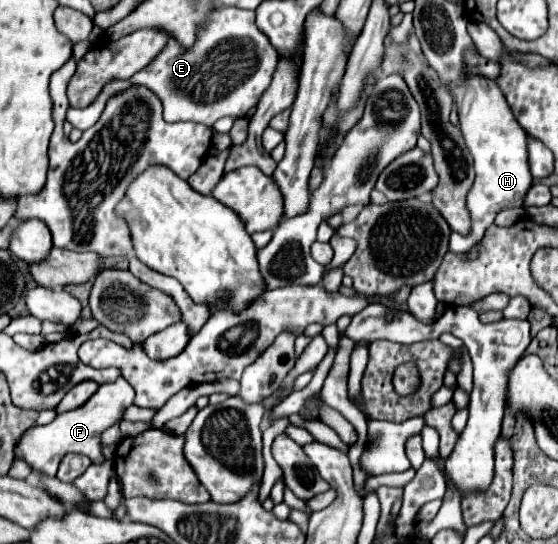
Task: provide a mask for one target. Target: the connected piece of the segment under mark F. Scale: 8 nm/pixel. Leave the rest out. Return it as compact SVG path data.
M118 377L112 383L100 385L98 391L90 397L90 401L86 405L78 407L76 411L58 415L52 423L48 423L44 427L28 429L16 447L16 457L26 459L34 471L44 471L46 475L56 475L58 463L62 461L62 457L66 453L82 453L82 455L90 457L92 463L100 463L100 461L104 461L104 457L100 453L102 431L106 427L114 425L116 421L120 421L124 409L128 405L132 405L132 401L134 401L134 389L124 377Z

